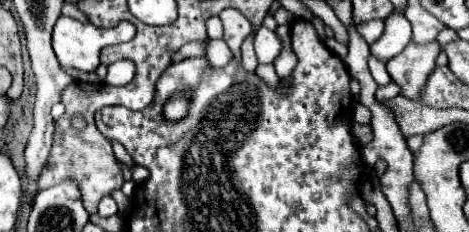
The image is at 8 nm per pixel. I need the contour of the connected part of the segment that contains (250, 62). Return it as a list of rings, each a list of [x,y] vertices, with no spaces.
[[[251,32],[245,40],[243,40],[243,46],[241,46],[241,52],[243,52],[243,66],[251,72],[255,72],[255,66],[257,66],[257,56],[255,56],[255,50],[253,50],[253,40],[255,40],[255,34]]]

